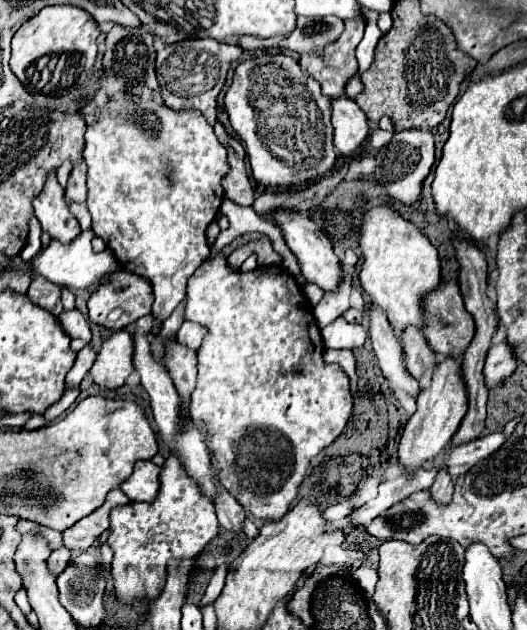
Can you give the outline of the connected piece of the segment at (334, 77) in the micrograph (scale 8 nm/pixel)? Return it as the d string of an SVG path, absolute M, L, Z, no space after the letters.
M346 20L344 34L334 44L328 44L324 48L322 58L316 54L300 56L302 70L320 84L322 94L330 100L342 96L346 82L358 72L354 50L364 36L364 26L364 20Z

